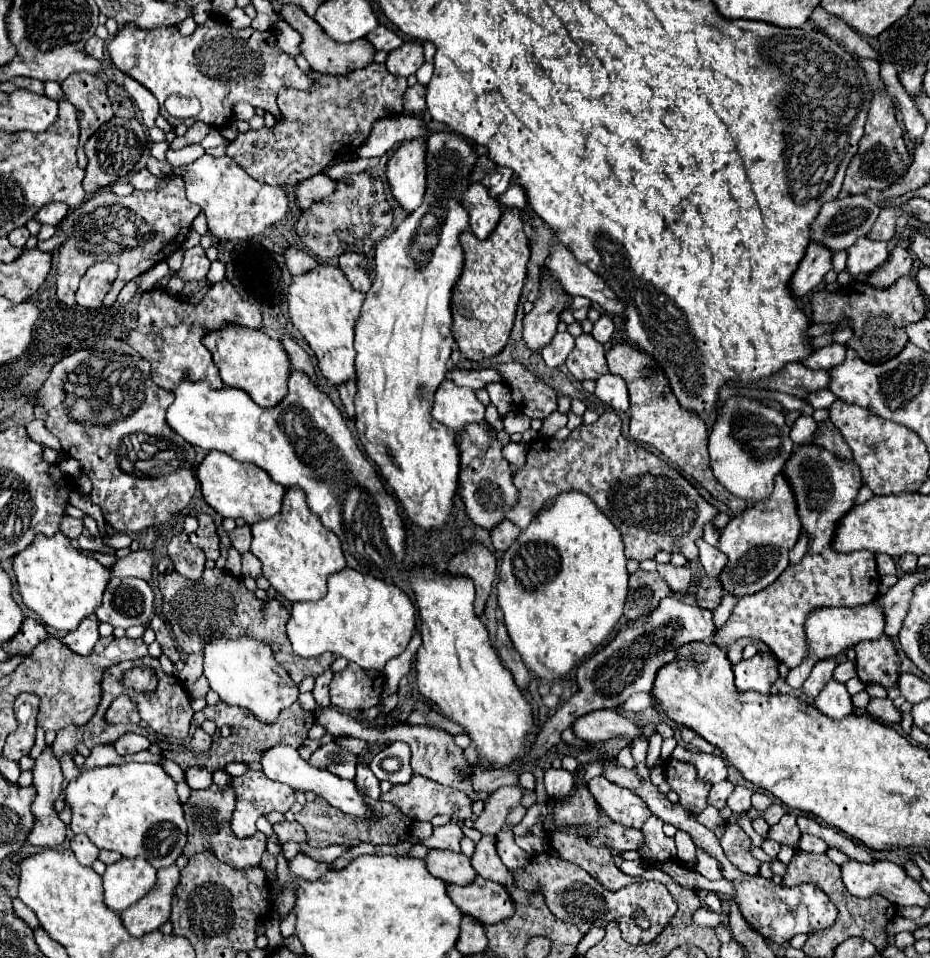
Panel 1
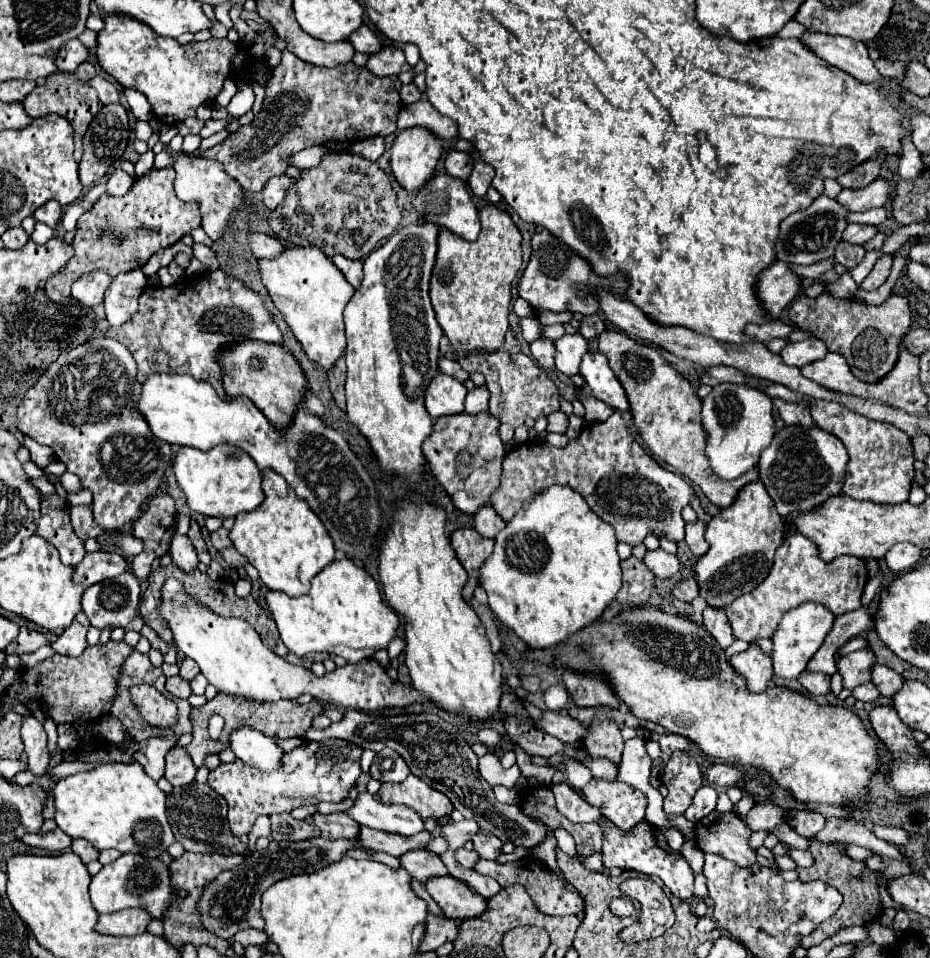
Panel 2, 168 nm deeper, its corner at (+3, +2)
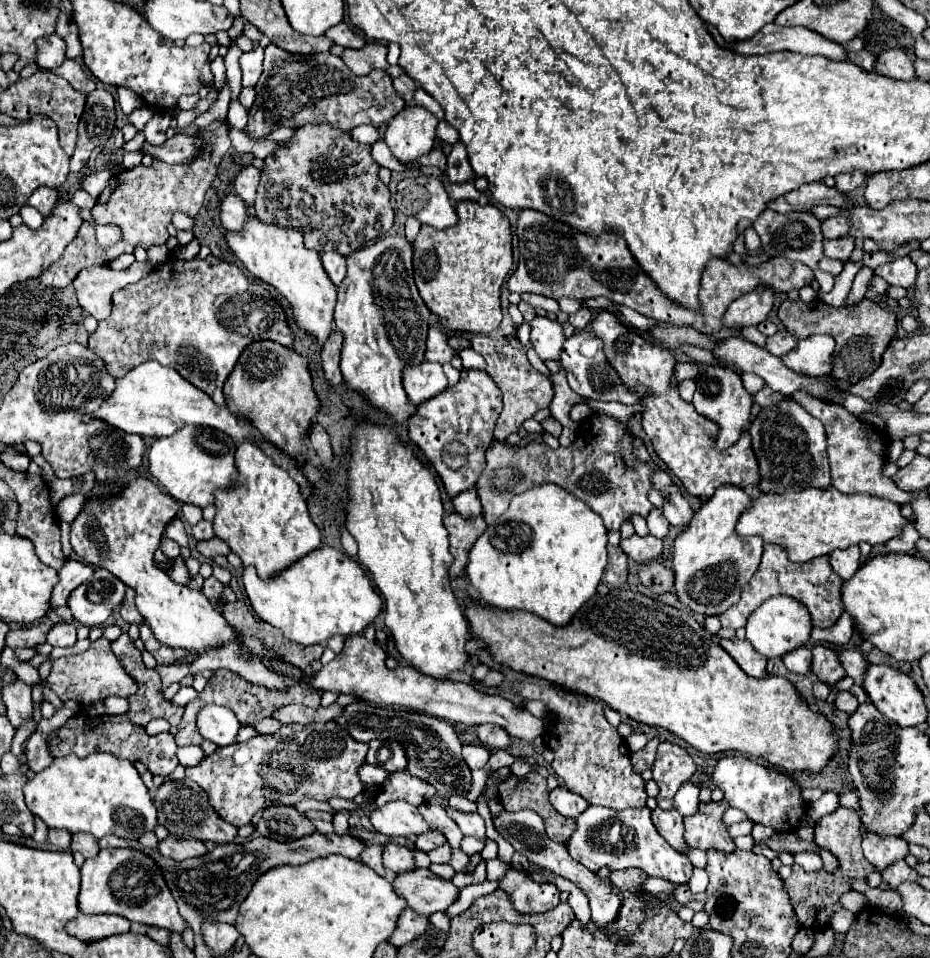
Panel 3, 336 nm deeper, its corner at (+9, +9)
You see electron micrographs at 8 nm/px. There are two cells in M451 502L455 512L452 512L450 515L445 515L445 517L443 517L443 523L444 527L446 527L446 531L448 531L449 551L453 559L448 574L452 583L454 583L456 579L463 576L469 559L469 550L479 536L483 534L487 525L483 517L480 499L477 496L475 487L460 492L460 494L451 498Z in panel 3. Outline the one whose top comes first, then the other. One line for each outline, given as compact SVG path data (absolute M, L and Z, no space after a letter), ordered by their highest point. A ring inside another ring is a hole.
M475 487L468 488L451 498L453 509L461 514L463 518L475 518L483 515L480 499L477 496Z
M452 512L443 517L444 527L449 535L449 551L452 564L448 570L452 583L463 576L469 559L469 550L487 528L483 515L475 518L463 518L461 514Z

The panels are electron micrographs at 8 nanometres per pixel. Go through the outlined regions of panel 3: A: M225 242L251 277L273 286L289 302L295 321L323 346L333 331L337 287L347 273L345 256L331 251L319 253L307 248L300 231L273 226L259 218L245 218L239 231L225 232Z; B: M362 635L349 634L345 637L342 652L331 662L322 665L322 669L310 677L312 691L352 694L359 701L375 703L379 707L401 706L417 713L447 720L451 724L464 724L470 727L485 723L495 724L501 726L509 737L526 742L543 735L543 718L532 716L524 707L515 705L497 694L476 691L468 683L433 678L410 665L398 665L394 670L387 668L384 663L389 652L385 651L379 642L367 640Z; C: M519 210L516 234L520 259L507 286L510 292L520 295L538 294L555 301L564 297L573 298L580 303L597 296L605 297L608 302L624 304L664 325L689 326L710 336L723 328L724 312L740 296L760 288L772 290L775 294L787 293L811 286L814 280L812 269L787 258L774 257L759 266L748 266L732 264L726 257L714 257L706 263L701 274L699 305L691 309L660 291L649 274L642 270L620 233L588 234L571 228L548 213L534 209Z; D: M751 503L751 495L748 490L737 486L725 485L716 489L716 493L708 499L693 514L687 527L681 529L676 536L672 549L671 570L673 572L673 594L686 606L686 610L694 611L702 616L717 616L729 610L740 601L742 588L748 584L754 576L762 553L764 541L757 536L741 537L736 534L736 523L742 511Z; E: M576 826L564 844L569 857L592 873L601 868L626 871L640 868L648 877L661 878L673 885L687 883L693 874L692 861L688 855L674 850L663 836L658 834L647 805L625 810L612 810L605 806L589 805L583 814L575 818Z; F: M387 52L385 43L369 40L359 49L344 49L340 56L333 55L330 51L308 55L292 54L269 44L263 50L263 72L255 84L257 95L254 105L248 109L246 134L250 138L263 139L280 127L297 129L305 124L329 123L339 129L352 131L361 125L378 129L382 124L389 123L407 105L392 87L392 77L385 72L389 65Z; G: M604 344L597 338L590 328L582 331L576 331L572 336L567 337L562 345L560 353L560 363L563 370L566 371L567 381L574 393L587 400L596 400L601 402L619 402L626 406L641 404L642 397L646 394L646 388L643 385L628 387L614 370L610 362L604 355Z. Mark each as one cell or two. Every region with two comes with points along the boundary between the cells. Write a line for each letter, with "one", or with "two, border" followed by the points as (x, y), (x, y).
A: two, border (321, 253), (319, 256), (320, 264), (328, 280), (336, 287)
B: one
C: one
D: one
E: one
F: two, border (339, 56), (343, 63), (357, 75), (364, 75), (377, 68), (384, 70)
G: one

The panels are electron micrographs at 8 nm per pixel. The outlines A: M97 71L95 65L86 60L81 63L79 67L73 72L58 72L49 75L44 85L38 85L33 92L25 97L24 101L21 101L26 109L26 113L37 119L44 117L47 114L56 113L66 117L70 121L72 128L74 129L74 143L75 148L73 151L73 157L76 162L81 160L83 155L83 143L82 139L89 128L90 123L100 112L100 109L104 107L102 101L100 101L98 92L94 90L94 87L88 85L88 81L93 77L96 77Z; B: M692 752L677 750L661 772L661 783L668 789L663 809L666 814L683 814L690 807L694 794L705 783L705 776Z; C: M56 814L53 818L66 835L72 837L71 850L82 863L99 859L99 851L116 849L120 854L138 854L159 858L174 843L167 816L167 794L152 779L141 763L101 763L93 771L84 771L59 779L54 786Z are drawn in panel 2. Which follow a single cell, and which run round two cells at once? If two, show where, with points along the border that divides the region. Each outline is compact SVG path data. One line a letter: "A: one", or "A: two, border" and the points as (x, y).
A: one
B: one
C: two, border (73, 839), (76, 837), (85, 838), (99, 850)

